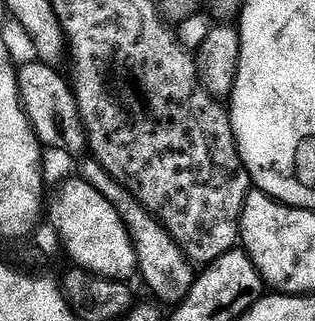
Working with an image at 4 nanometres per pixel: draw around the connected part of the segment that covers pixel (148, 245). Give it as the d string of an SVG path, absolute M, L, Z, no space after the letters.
M97 161L89 162L83 165L80 178L88 185L92 185L120 213L126 228L130 231L130 239L134 242L140 279L142 275L147 289L159 299L159 301L157 300L159 304L182 303L188 297L196 278L196 270L194 271L189 257L186 256L189 254L184 250L182 244L178 243L170 234L170 230L129 189L117 183Z

